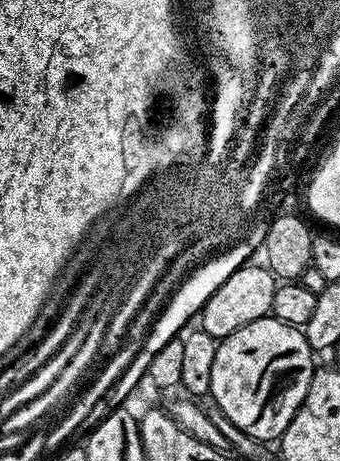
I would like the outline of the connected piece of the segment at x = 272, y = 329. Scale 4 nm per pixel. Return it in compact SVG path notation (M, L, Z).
M273 316L260 320L252 320L252 324L244 324L244 328L236 328L226 338L221 339L215 348L215 359L212 360L211 386L209 397L214 397L217 409L236 428L240 428L248 436L267 444L281 439L288 428L292 416L304 404L304 396L308 396L308 388L312 384L312 376L316 369L315 351L310 349L305 333L297 326L289 326Z

